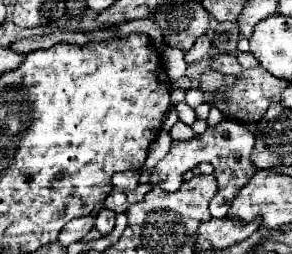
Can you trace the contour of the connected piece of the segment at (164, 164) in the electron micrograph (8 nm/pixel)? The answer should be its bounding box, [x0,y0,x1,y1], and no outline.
[149,118,257,218]

